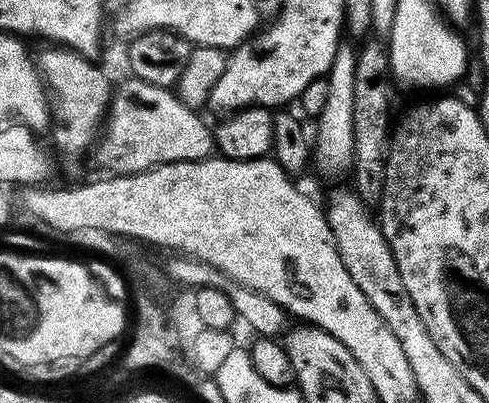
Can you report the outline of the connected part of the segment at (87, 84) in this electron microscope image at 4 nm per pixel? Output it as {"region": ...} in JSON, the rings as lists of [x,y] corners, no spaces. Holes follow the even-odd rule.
{"region":[[[54,43],[37,53],[39,75],[49,90],[49,104],[53,128],[51,137],[55,140],[56,154],[63,153],[67,161],[75,161],[83,152],[90,150],[98,142],[105,125],[107,111],[111,107],[113,84],[95,66],[90,57],[83,57],[71,49]],[[55,129],[55,130],[54,130]]]}

